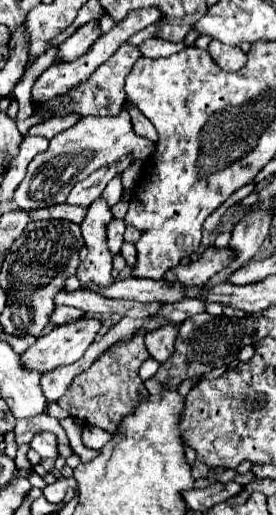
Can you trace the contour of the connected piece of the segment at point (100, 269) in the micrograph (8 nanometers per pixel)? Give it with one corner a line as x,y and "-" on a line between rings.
104,197
96,199
90,207
88,213
82,221
82,237
88,247
88,257
86,261
80,263
80,271
76,277
80,283
100,283
108,285
112,283
112,257
114,253
108,249
108,237
106,237
106,227
114,219
112,207
106,203

